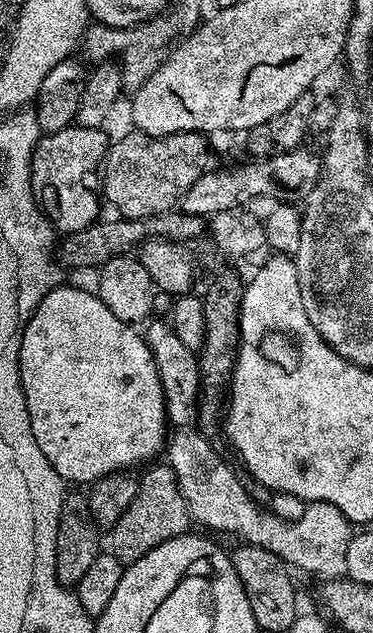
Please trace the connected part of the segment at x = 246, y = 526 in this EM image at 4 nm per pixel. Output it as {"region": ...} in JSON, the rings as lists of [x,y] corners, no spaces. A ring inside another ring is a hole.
{"region":[[[195,428],[176,429],[165,442],[166,465],[170,466],[175,474],[175,483],[179,486],[187,510],[196,523],[200,522],[203,526],[209,526],[210,531],[213,532],[233,533],[248,546],[265,548],[269,552],[279,555],[288,567],[294,568],[296,571],[299,569],[304,570],[307,574],[320,574],[320,579],[323,580],[342,578],[346,575],[345,552],[349,552],[353,524],[344,514],[337,508],[333,508],[333,504],[328,502],[313,502],[307,505],[301,520],[292,522],[281,520],[276,514],[271,513],[270,509],[259,505],[246,494],[242,482],[237,480],[233,466],[230,466],[217,451],[219,450],[211,444],[209,438],[200,434]]]}

